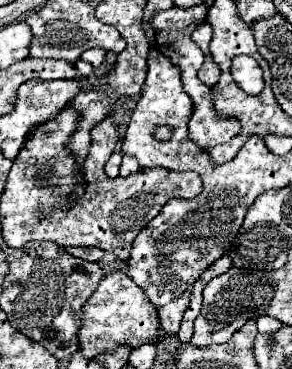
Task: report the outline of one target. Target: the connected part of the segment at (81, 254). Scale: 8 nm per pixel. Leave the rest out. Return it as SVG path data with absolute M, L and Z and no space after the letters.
M67 247L67 253L71 253L73 257L79 257L79 259L85 259L85 261L99 261L103 257L103 251L101 249L93 249L93 247L87 247L87 249Z

